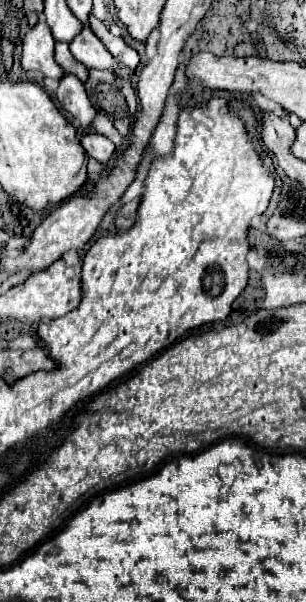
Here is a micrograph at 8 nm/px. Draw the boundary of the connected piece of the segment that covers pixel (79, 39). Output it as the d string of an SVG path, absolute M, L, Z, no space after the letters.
M84 25L82 31L70 41L70 51L88 69L104 67L104 69L112 69L118 75L118 71L114 69L114 57L110 57L108 49L98 41L98 37L94 37L88 25Z

